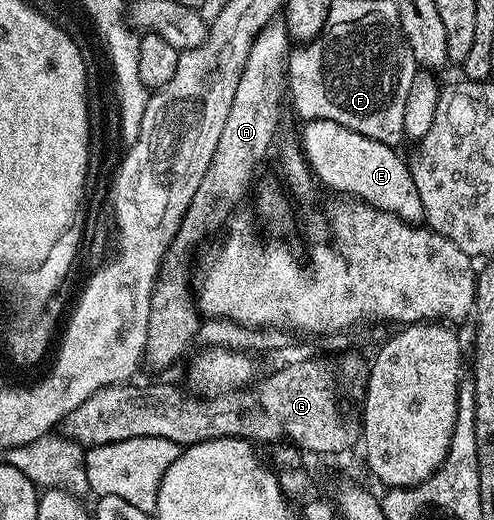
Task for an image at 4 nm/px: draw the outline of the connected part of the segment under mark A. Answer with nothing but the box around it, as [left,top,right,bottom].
[147,18,291,367]

